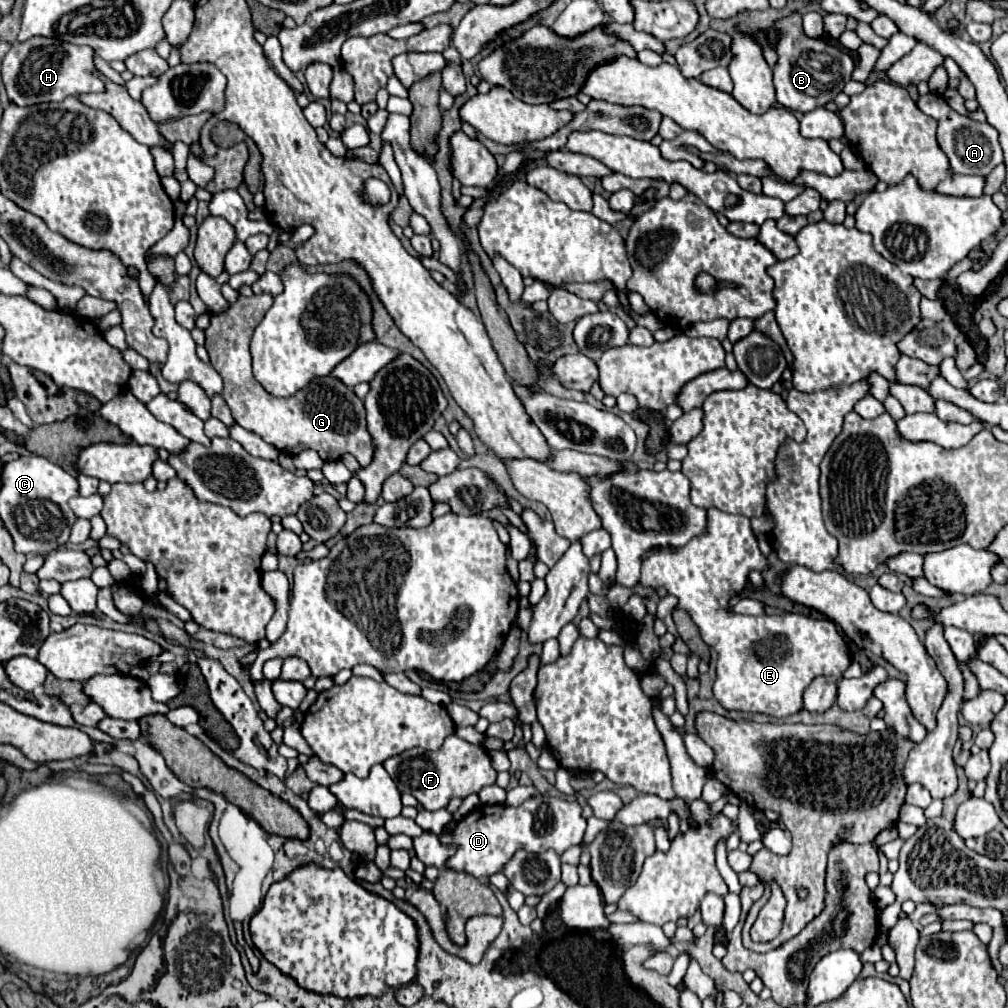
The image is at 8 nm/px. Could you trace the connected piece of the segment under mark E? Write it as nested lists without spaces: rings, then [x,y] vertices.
[[[709,509],[707,513],[707,533],[679,547],[677,553],[655,551],[641,567],[639,583],[653,591],[665,587],[667,593],[675,597],[677,585],[685,585],[679,593],[679,607],[691,615],[703,641],[719,655],[713,695],[727,711],[763,713],[779,719],[793,715],[801,711],[803,689],[817,675],[841,679],[843,671],[851,665],[851,651],[829,619],[817,619],[817,625],[807,625],[807,619],[773,619],[769,615],[745,617],[729,613],[729,597],[741,593],[749,571],[763,571],[767,559],[757,547],[747,517],[717,509]]]

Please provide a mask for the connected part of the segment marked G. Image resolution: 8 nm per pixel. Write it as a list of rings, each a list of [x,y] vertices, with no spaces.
[[[267,293],[239,297],[237,303],[231,305],[225,313],[211,315],[211,323],[205,329],[207,335],[205,349],[211,357],[211,365],[223,377],[225,383],[223,395],[235,423],[239,423],[243,429],[259,435],[263,441],[271,443],[273,447],[289,455],[295,455],[301,449],[313,449],[321,455],[323,461],[337,461],[341,459],[341,455],[351,453],[361,463],[361,467],[367,467],[373,457],[373,443],[365,425],[363,401],[339,379],[335,377],[317,379],[309,383],[309,387],[285,399],[269,395],[255,381],[251,373],[249,341],[255,327],[261,323],[267,309],[271,307],[271,301],[273,297]]]

